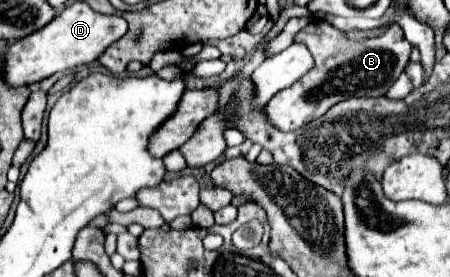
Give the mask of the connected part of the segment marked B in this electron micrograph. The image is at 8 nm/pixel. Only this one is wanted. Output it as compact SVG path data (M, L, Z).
M320 18L312 20L302 32L298 32L296 42L304 42L310 48L316 66L304 74L304 78L278 92L266 104L270 124L280 130L296 130L314 118L320 118L330 106L352 96L384 96L392 82L396 82L396 78L404 72L412 50L412 44L404 38L404 32L398 24L392 24L384 34L376 38L350 40L342 30Z

